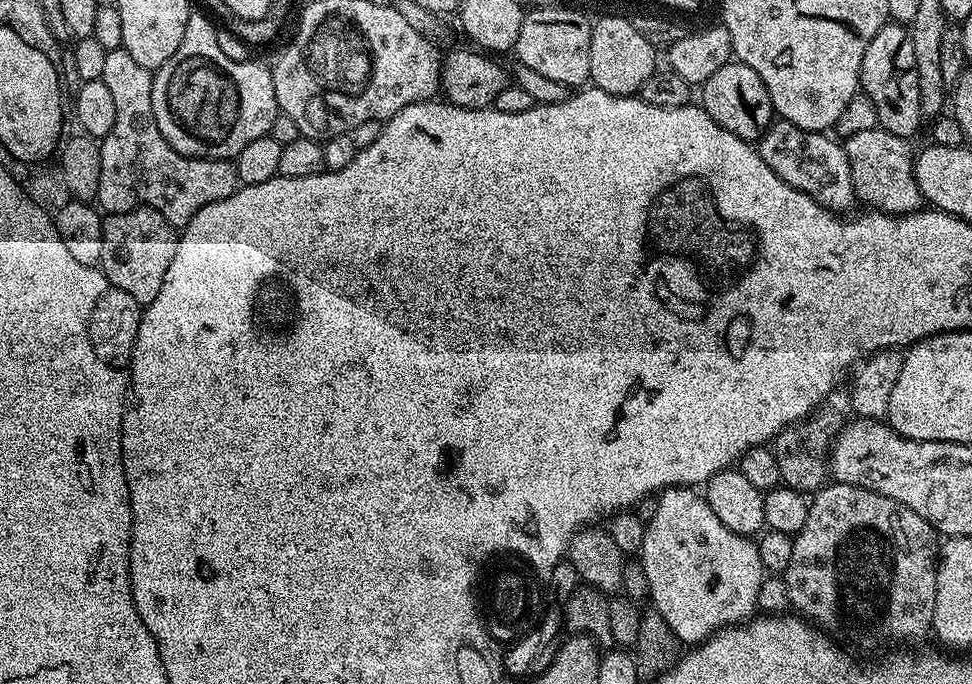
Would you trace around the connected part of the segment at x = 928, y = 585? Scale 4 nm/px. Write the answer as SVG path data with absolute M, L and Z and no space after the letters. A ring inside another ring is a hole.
M835 482L825 483L811 497L806 522L802 530L796 533L792 542L790 566L782 574L788 591L788 602L795 615L805 619L809 624L827 632L829 636L845 645L853 644L864 652L876 652L887 644L900 644L896 646L912 646L915 640L932 632L932 619L934 618L934 590L936 589L936 554L938 551L938 536L931 524L928 524L910 506L902 506L902 502L894 502L894 498L886 498L886 494L878 494L874 490L866 490L862 486L850 486Z

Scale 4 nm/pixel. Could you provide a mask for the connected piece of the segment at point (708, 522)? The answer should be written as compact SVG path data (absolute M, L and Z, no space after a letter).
M666 488L658 497L658 508L644 529L644 545L638 554L639 563L649 579L651 607L666 618L666 626L674 630L684 646L695 646L709 640L721 628L731 628L733 624L753 619L758 590L766 575L762 558L758 558L756 540L734 534L734 530L722 526L718 514L710 510L707 500L696 488Z

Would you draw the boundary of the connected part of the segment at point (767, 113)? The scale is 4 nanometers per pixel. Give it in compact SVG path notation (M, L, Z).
M730 62L722 66L722 70L716 71L711 78L706 78L702 92L702 106L706 114L710 114L710 118L714 118L714 122L722 126L722 130L730 130L730 134L738 138L749 142L759 141L765 130L772 125L774 113L770 94L762 78L758 78L758 74L750 70L750 66L739 62Z

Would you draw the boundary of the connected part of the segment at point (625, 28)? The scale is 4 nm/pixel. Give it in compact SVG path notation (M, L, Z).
M601 15L593 23L590 34L590 80L606 94L634 96L657 71L657 49L625 19L623 15Z

